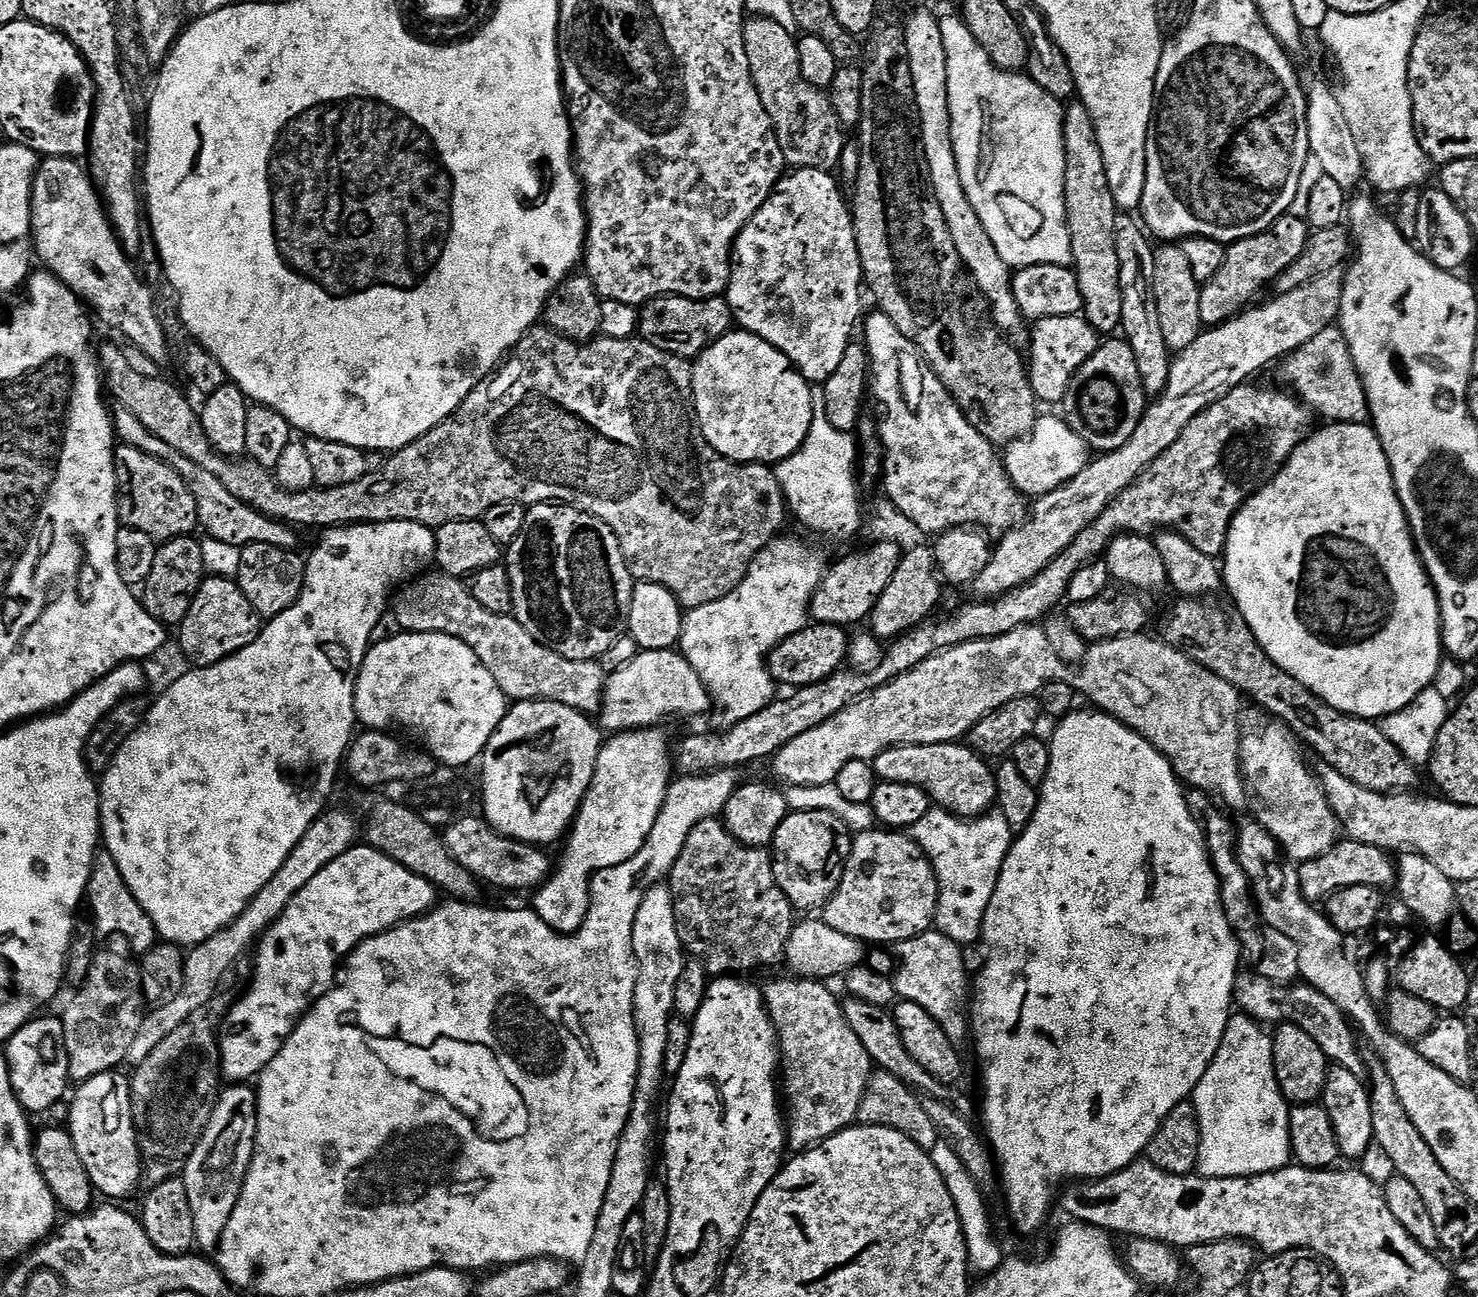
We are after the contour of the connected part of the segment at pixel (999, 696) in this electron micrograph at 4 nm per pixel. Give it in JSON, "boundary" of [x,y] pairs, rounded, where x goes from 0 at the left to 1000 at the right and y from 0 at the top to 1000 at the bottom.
{"boundary":[[[704,483],[689,484],[683,489],[657,493],[645,500],[639,500],[618,517],[605,523],[601,527],[587,534],[583,540],[578,540],[568,551],[564,551],[555,560],[551,560],[551,563],[545,563],[545,566],[537,569],[537,572],[532,572],[532,575],[527,577],[524,583],[522,584],[521,590],[525,594],[526,600],[531,601],[531,605],[533,606],[545,608],[565,604],[567,594],[570,594],[572,588],[589,588],[594,581],[601,577],[606,577],[608,574],[643,574],[652,571],[659,559],[673,547],[681,544],[681,541],[692,537],[701,537],[706,527],[721,524],[724,525],[729,535],[733,539],[734,537],[739,542],[737,544],[759,556],[763,561],[777,571],[790,584],[796,598],[804,608],[813,608],[813,610],[823,614],[826,621],[832,620],[828,621],[832,624],[840,622],[844,614],[846,615],[846,608],[839,591],[840,561],[836,559],[836,554],[839,552],[840,534],[832,529],[832,526],[824,523],[824,520],[811,513],[811,510],[802,507],[802,504],[794,501],[787,493],[782,491],[781,493],[777,490],[757,490],[753,493],[737,496],[736,503],[727,517],[720,512],[716,504],[713,504],[706,490],[706,485]]]}

